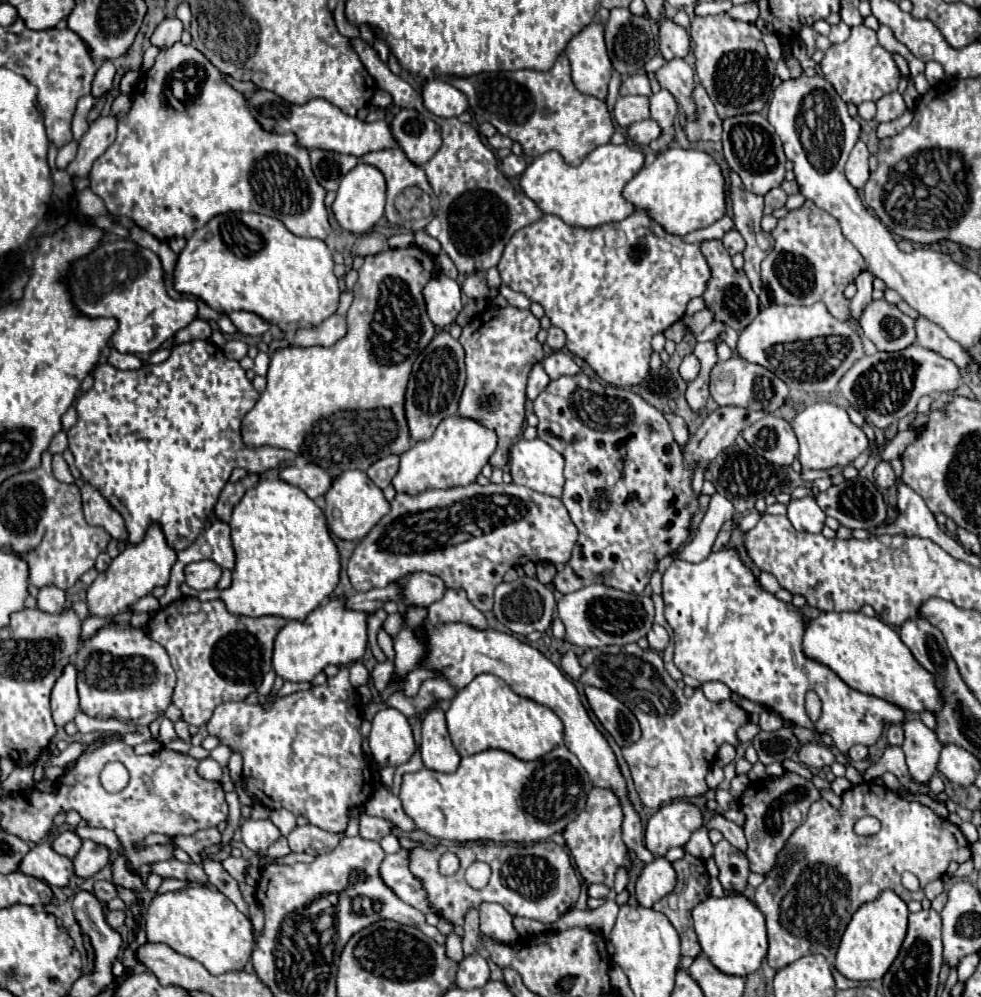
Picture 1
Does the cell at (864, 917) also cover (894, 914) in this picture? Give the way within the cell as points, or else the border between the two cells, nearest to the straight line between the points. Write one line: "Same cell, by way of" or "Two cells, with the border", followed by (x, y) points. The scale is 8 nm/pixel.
Same cell, by way of (872, 912)

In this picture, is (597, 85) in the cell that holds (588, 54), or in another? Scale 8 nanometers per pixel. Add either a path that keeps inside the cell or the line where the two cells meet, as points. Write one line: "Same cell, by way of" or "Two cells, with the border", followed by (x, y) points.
Same cell, by way of (596, 73)

